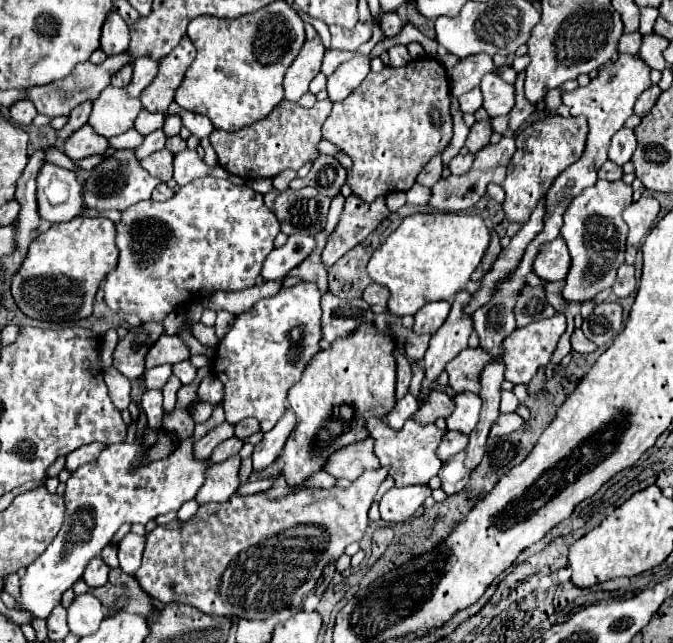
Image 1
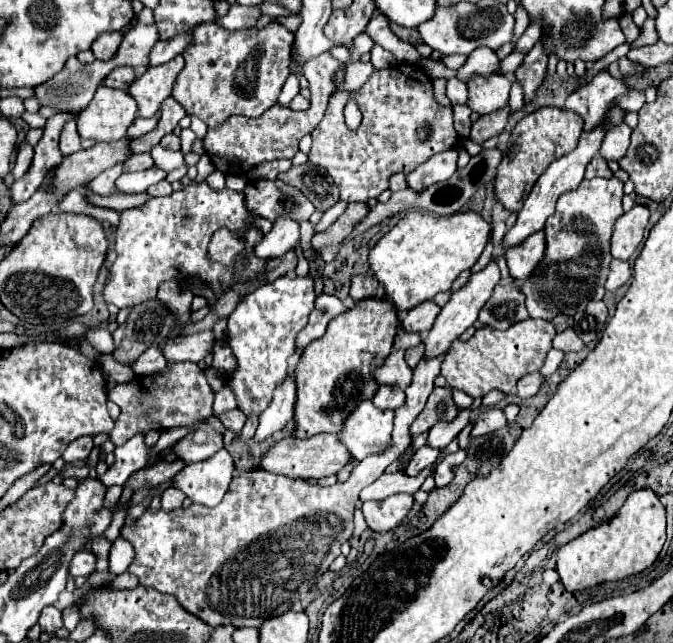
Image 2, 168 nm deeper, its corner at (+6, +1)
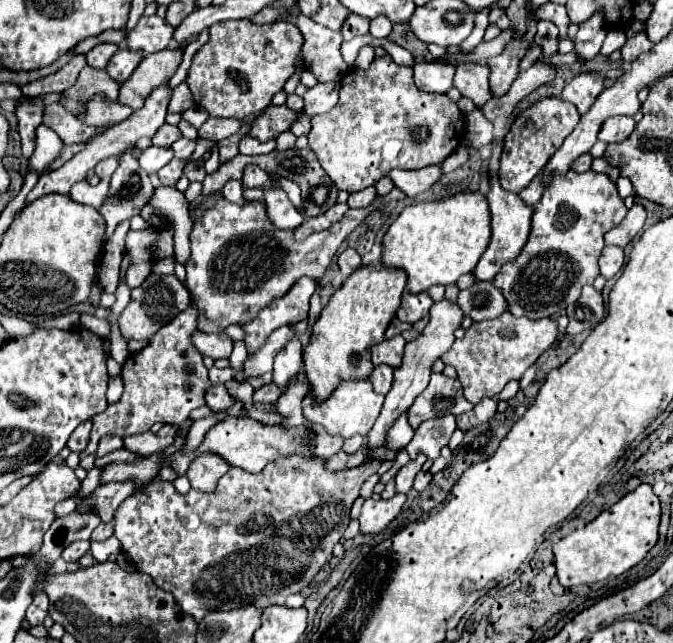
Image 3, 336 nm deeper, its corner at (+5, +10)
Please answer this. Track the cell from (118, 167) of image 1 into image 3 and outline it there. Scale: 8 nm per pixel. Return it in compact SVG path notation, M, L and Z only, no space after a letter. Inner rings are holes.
M152 145L142 153L142 169L146 173L156 173L160 171L166 163L170 163L170 159L174 157L171 147L158 147Z

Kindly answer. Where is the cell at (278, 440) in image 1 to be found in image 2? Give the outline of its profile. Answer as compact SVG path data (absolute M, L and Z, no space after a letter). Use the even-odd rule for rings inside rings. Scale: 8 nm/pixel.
M287 374L285 382L281 382L281 386L277 386L269 406L261 412L255 438L263 440L263 438L271 436L273 432L279 432L291 420L295 402L297 402L297 384L295 384L293 374Z

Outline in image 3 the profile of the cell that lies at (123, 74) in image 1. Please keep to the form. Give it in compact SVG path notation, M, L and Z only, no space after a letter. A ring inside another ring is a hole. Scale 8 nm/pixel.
M122 47L122 49L110 59L106 71L108 71L108 75L110 75L116 83L122 85L122 83L134 73L134 69L138 67L140 61L142 61L142 57L138 57L138 53L128 51L128 49Z

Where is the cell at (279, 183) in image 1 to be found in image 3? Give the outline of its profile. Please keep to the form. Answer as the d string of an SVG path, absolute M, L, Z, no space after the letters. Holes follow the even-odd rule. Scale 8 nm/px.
M290 131L280 133L278 139L276 139L276 151L282 153L282 151L286 151L288 147L294 147L294 143L296 143L296 137L294 137Z

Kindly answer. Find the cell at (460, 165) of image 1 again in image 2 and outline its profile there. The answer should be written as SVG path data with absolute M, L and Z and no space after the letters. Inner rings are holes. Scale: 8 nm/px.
M447 150L447 152L435 154L423 166L417 166L417 170L409 172L407 186L413 192L427 190L429 186L433 186L437 182L449 180L455 170L457 170L457 150Z

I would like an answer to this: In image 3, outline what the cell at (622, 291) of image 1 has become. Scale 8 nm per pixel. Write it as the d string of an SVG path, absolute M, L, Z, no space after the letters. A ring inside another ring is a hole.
M604 247L600 255L600 275L612 279L616 273L620 273L622 265L624 265L624 251L620 247Z

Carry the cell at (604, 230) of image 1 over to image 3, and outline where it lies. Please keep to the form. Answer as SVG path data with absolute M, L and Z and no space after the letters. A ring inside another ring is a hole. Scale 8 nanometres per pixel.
M570 171L570 177L564 177L562 181L554 181L554 185L550 185L550 189L544 189L542 201L534 207L532 233L530 233L530 237L528 237L526 247L522 249L522 253L518 255L518 259L506 263L506 265L502 267L502 273L498 273L498 277L494 279L494 285L498 285L498 287L506 293L506 299L510 301L510 313L516 315L516 317L524 317L524 315L526 315L526 317L534 317L534 319L538 319L538 317L554 317L554 315L566 311L568 305L576 303L576 301L580 299L580 291L582 291L582 287L584 287L584 285L592 285L594 279L600 275L600 269L598 269L598 257L600 257L600 253L602 253L602 249L604 249L604 233L606 233L608 229L612 229L614 225L618 225L618 223L626 217L626 213L628 213L628 209L626 209L626 205L624 205L624 199L618 195L616 183L614 183L606 173L596 173L596 171L576 173L576 171Z

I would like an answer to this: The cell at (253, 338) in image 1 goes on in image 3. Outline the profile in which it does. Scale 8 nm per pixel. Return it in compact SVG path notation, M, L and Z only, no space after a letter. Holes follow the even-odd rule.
M300 277L286 295L272 299L258 315L256 319L248 321L246 325L242 325L244 331L244 343L248 349L248 357L254 355L254 351L258 351L268 335L282 327L282 325L290 325L290 323L298 323L302 319L308 317L308 309L310 309L310 297L316 289L316 281L312 277Z

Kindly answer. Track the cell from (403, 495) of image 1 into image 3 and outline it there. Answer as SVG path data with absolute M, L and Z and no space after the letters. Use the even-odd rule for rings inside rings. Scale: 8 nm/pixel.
M396 493L392 499L366 499L360 513L360 531L362 533L380 533L402 509L406 503L404 493Z

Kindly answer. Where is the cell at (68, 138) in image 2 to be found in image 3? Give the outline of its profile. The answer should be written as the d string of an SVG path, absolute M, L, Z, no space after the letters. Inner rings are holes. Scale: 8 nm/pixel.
M58 103L46 105L46 109L44 109L44 123L58 133L58 137L64 141L64 145L72 145L72 143L84 145L86 141L90 141L96 135L94 127L84 125L78 117L70 115Z

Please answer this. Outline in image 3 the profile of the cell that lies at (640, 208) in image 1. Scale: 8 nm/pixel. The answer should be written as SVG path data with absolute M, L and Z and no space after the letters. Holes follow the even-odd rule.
M634 203L628 211L628 215L616 225L612 227L604 239L606 245L616 245L616 247L626 247L628 243L632 243L636 239L636 235L642 231L642 225L646 221L646 209L640 203Z

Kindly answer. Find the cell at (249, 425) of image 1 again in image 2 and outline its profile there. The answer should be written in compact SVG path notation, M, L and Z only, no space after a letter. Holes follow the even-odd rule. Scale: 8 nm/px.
M229 410L229 412L223 412L217 416L221 420L221 424L233 432L241 432L243 424L245 424L245 414L241 414L241 410Z

